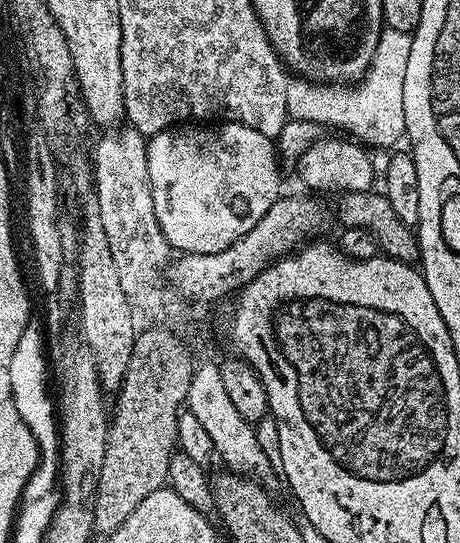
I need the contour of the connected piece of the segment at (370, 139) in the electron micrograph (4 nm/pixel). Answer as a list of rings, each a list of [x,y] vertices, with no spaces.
[[[385,28],[378,35],[369,69],[354,86],[322,85],[302,77],[290,79],[287,86],[287,110],[290,119],[317,123],[322,128],[339,128],[352,139],[372,148],[387,148],[405,133],[403,111],[404,75],[411,50],[411,34]]]

